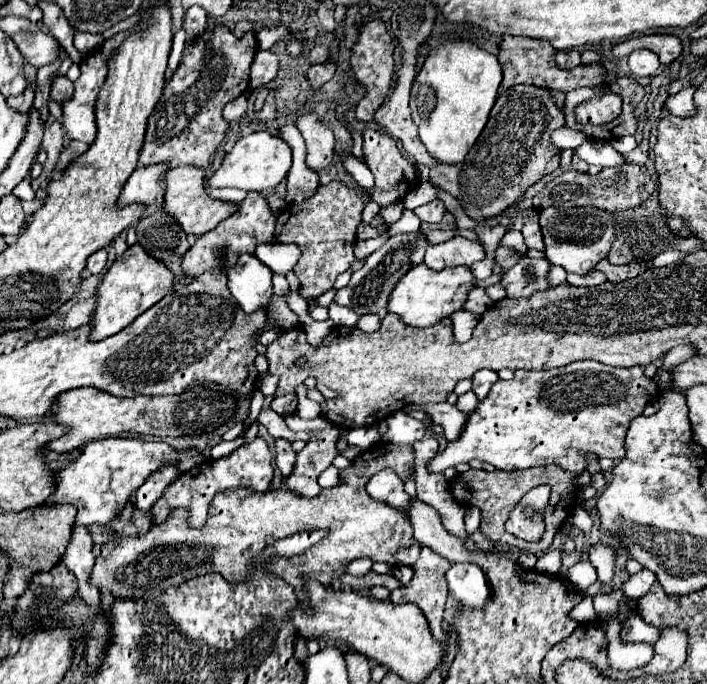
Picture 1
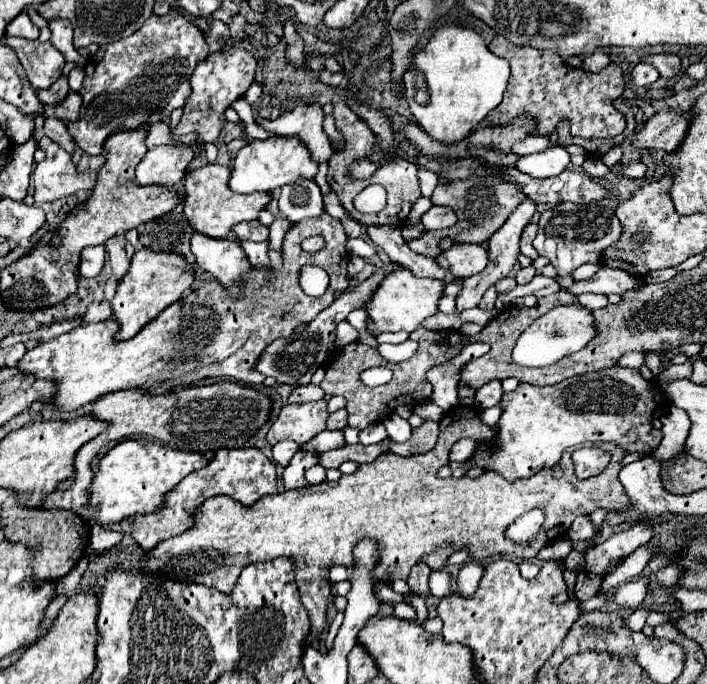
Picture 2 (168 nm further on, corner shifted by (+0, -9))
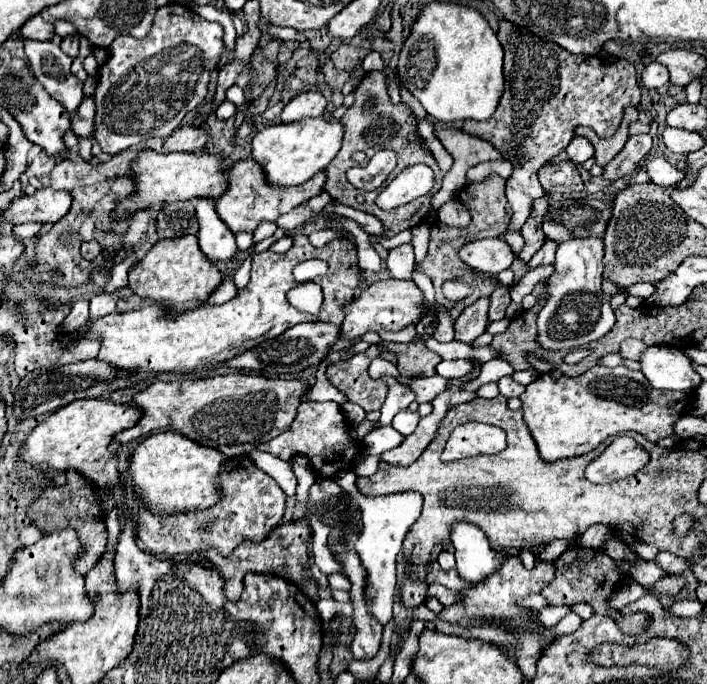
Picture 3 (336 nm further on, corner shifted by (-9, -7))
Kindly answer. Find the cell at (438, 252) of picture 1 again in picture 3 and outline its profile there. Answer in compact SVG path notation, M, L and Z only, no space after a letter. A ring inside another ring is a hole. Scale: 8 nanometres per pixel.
M501 238L469 242L459 250L459 258L473 270L487 272L491 276L497 276L501 270L507 270L515 260L509 244Z

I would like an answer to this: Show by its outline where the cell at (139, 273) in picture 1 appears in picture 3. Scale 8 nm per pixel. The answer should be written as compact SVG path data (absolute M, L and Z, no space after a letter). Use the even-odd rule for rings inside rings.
M183 236L175 240L159 240L153 248L129 270L129 288L139 298L149 298L157 306L163 306L169 316L179 316L193 310L221 284L221 272L201 252L195 236Z

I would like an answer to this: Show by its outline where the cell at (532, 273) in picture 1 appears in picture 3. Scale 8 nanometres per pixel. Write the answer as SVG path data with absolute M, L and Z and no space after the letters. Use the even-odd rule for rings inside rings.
M547 240L547 242L541 246L541 250L539 250L531 260L529 260L527 268L533 270L533 268L537 268L537 266L553 264L553 262L555 262L555 250L557 250L557 244L551 242L551 240Z

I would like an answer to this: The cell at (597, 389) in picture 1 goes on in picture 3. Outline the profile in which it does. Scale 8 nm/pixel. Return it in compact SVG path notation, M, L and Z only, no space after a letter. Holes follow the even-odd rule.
M593 366L577 378L563 376L561 372L541 374L519 398L523 402L523 420L545 462L587 454L609 436L627 430L643 434L649 442L659 442L673 436L675 420L689 408L689 396L655 390L647 384L643 372L633 372L627 366Z

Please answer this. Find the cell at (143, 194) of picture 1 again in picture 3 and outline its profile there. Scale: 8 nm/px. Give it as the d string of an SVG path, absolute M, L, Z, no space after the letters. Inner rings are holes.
M177 128L165 142L163 142L163 150L165 152L191 152L197 154L203 150L205 142L207 142L207 134L201 128Z

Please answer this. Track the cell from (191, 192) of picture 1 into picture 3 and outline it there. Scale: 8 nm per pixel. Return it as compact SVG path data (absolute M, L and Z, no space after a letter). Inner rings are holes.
M247 158L241 162L235 162L231 168L227 168L227 190L217 198L215 202L215 210L219 214L219 218L229 226L231 232L253 232L257 228L257 224L261 220L271 220L275 222L277 216L291 212L295 206L307 202L309 198L317 196L323 186L325 186L325 172L319 172L319 176L313 176L311 180L307 180L307 184L299 184L295 188L271 188L257 192L255 186L267 186L263 184L263 172L259 172L259 164L255 164L255 160Z

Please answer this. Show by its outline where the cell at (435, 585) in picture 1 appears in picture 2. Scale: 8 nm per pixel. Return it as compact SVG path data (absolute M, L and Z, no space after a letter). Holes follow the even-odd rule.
M416 564L408 578L410 590L412 592L428 592L428 578L430 578L430 568L426 564Z

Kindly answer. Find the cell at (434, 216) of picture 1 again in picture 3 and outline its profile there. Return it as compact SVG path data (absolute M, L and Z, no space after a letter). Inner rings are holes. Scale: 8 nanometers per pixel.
M449 200L447 204L443 204L437 216L439 216L439 222L455 228L467 228L471 224L471 214L459 200Z

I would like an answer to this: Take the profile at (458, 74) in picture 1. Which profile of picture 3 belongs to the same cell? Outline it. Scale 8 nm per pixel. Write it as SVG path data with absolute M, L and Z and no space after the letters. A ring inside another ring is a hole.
M431 2L423 8L401 50L397 70L405 88L437 122L487 120L505 90L503 48L495 32L477 10L449 2Z

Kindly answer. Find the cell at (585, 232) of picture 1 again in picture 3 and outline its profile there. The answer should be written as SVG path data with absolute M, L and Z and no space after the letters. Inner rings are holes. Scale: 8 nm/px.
M551 194L549 196L549 212L543 218L543 232L547 240L553 240L557 244L571 240L571 238L591 238L591 236L605 236L607 224L611 220L613 206L605 198L575 198L575 196L563 196L563 194Z

